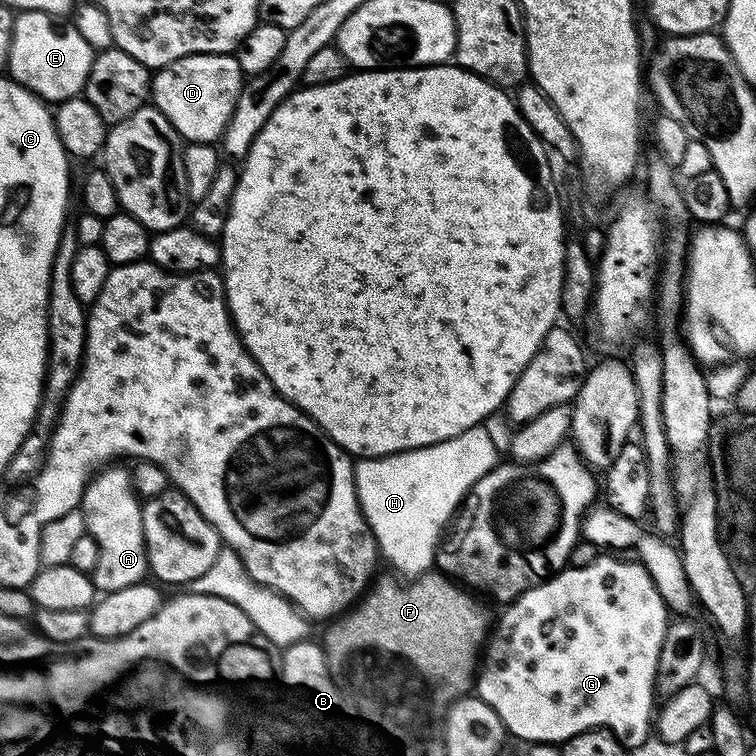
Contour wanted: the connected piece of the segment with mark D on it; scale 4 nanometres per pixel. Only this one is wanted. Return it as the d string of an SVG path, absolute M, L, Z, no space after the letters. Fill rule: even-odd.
M198 54L183 56L159 69L154 76L154 96L178 122L192 144L222 145L241 99L246 93L249 77L241 71L232 54Z

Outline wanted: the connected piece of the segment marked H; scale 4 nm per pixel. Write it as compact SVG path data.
M480 420L454 438L446 438L433 444L401 446L397 452L371 454L372 456L365 460L363 457L359 461L358 483L360 499L364 501L364 515L368 517L368 525L372 528L372 535L382 553L383 563L385 560L404 579L401 581L415 586L437 567L436 551L446 535L446 529L453 523L460 505L463 504L468 489L500 459L500 440L490 425L488 420Z

